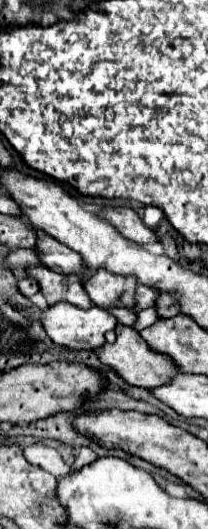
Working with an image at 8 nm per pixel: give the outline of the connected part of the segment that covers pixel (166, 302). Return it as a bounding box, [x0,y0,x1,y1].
[156,293,178,317]

